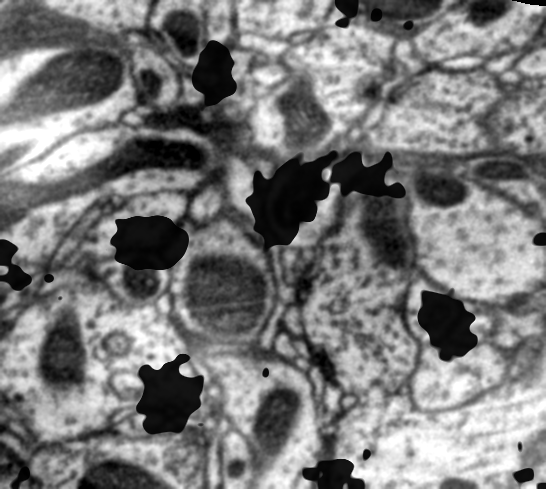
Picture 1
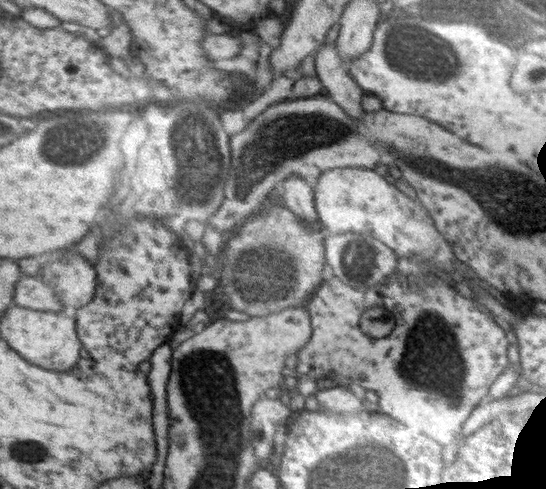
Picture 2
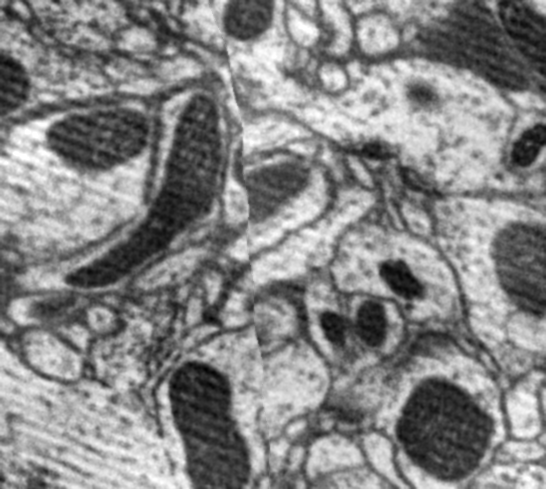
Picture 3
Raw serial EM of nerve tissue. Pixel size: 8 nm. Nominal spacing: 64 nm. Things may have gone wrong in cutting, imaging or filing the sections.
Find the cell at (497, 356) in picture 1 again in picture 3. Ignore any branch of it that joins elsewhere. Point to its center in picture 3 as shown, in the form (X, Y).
(44, 350)

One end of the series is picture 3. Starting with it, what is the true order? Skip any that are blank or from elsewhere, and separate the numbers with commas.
3, 2, 1

